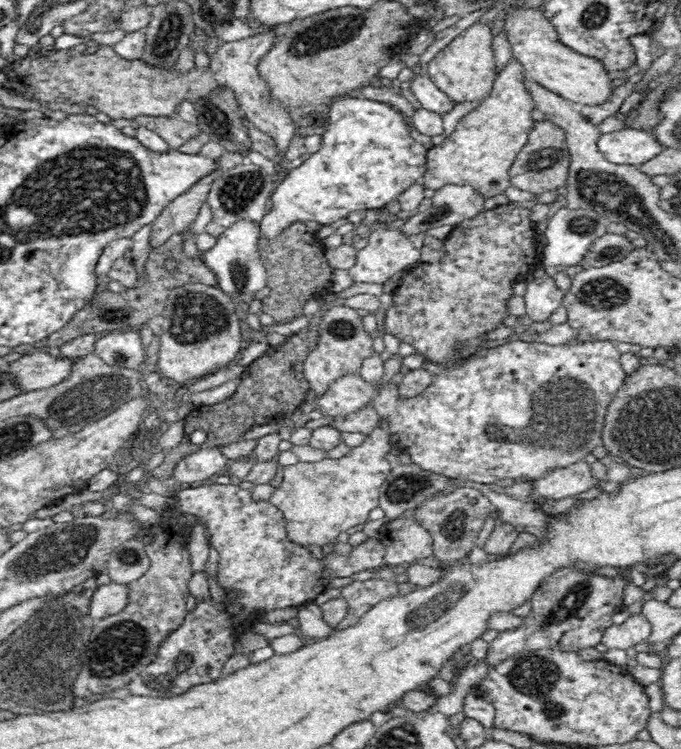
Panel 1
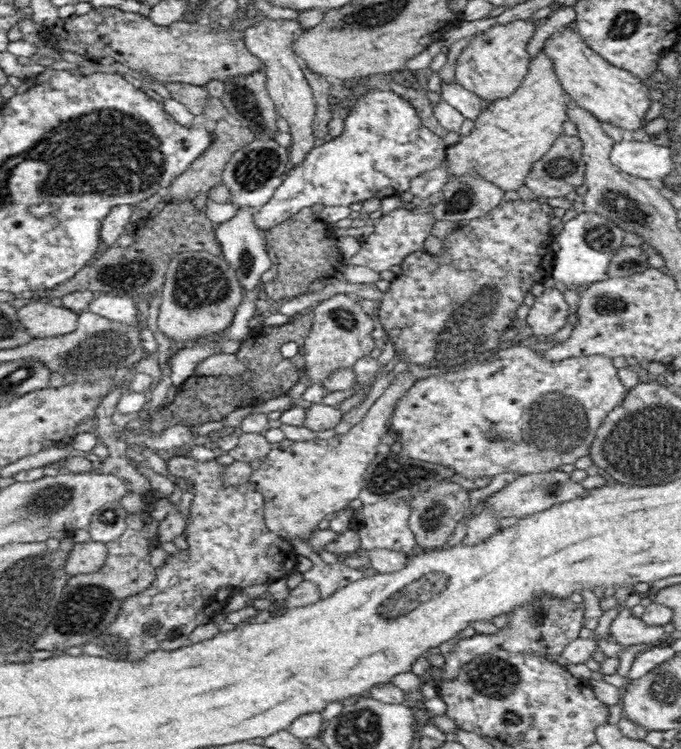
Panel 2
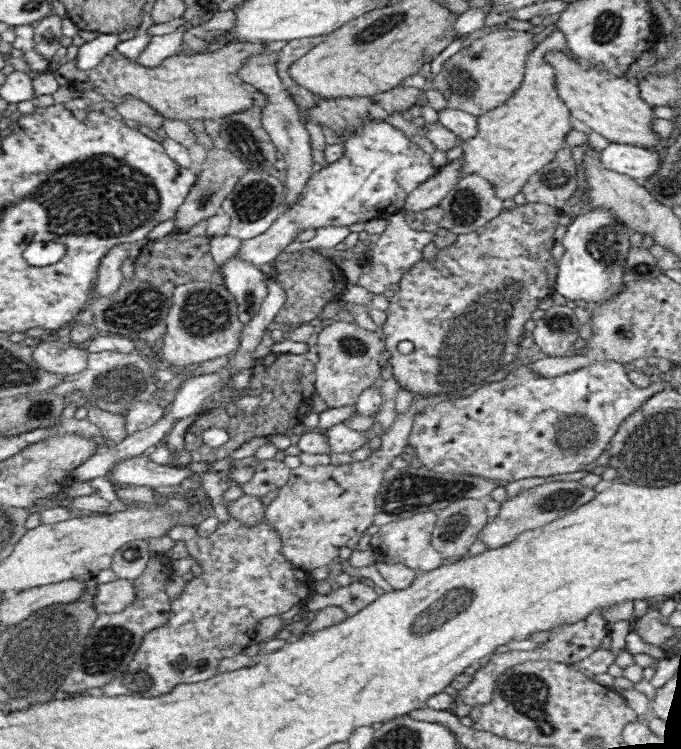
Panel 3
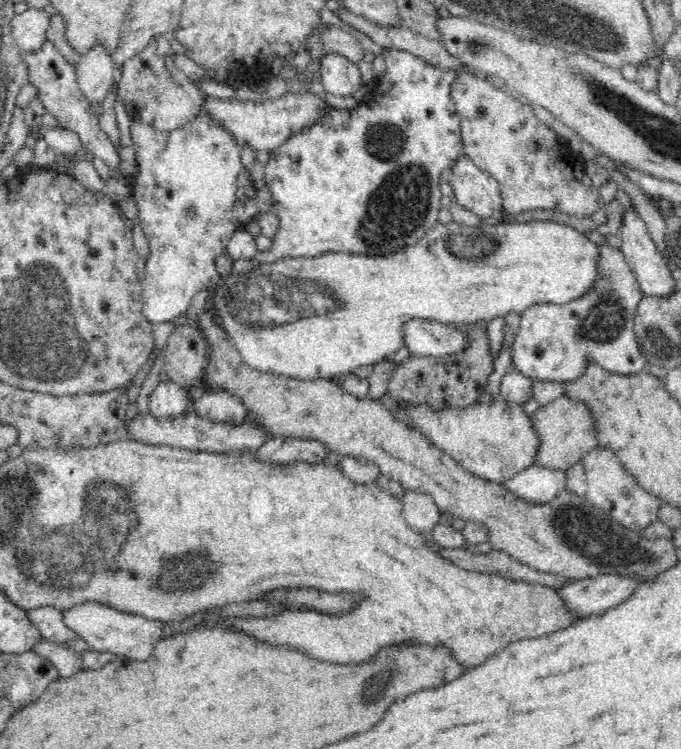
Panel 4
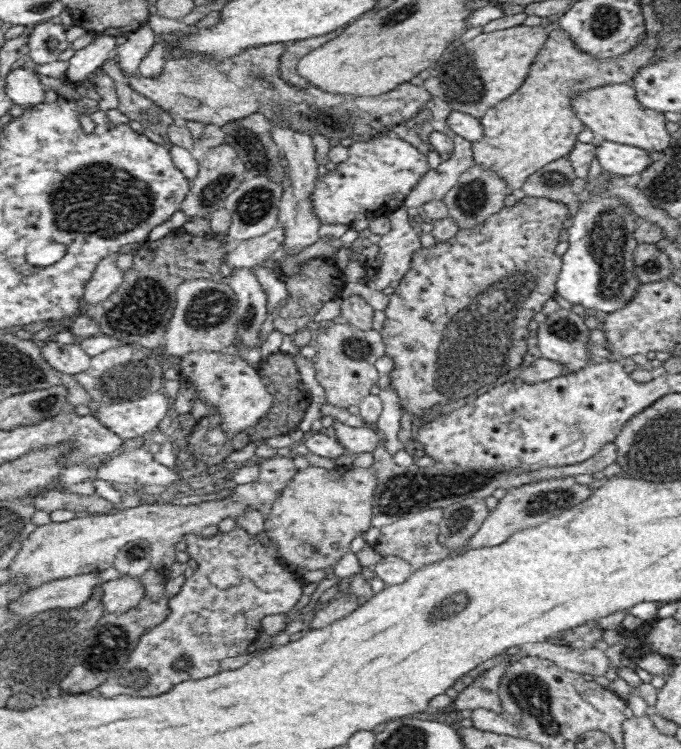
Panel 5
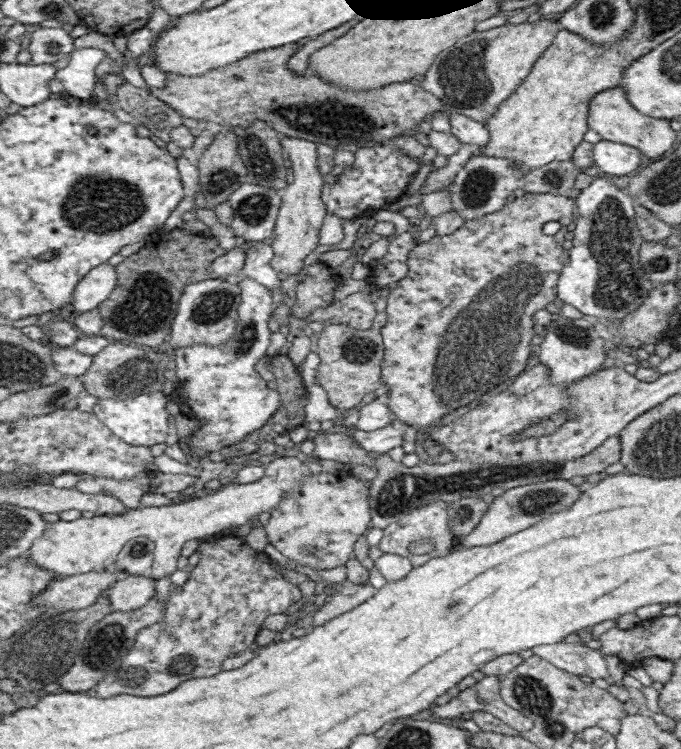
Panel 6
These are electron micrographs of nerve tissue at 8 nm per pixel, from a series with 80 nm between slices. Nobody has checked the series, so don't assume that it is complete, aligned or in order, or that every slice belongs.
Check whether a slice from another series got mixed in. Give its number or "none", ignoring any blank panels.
4

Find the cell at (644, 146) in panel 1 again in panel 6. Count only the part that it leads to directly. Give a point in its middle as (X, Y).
(613, 159)

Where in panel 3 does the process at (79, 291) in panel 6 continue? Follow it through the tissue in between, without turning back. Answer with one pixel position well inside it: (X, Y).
(111, 280)

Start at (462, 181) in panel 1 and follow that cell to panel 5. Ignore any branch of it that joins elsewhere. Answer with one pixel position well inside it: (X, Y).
(537, 125)

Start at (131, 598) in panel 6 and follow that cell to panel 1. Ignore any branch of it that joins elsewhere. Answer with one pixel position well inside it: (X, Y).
(110, 600)

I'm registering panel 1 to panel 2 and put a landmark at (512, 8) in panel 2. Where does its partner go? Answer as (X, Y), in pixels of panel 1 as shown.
(479, 7)

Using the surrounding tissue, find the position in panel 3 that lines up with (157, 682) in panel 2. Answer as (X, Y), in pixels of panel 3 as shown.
(186, 717)

